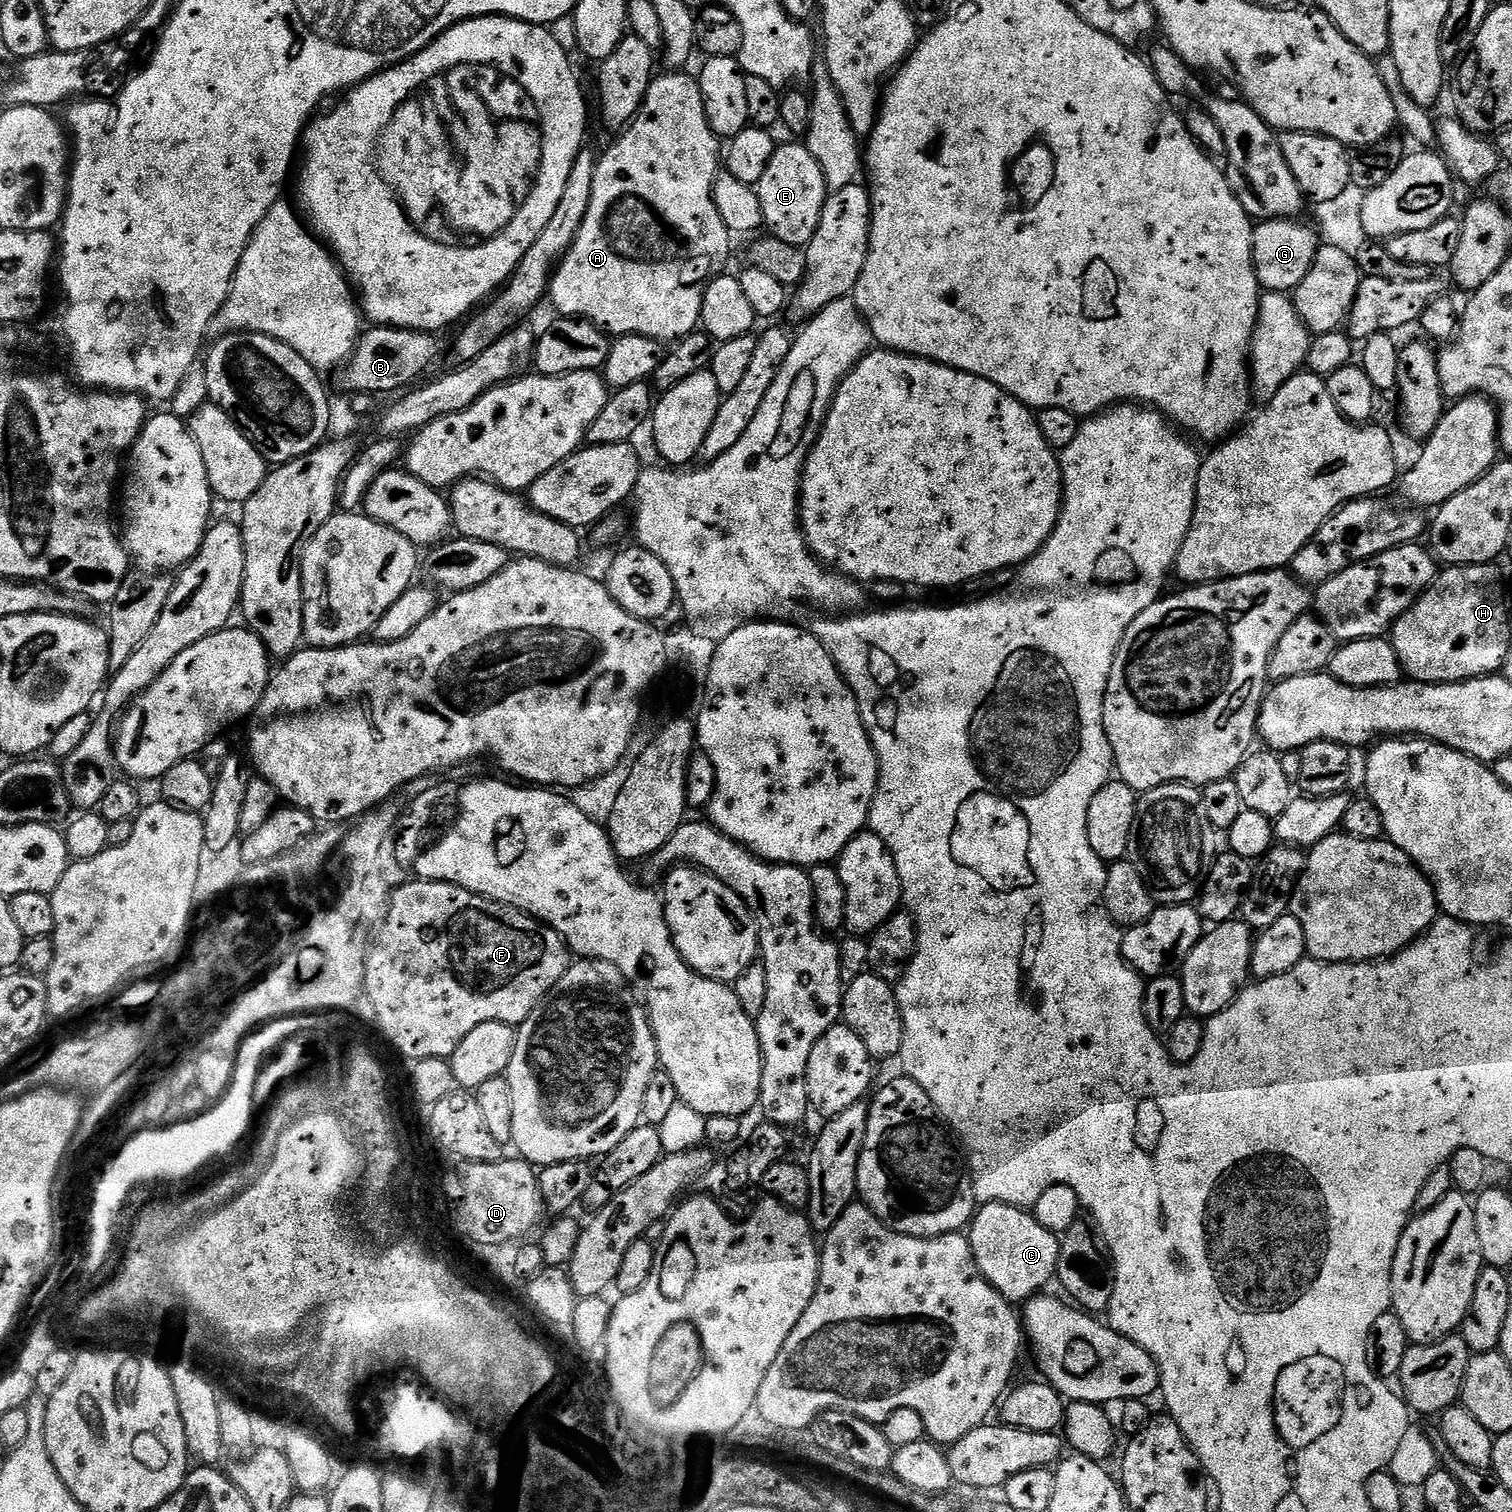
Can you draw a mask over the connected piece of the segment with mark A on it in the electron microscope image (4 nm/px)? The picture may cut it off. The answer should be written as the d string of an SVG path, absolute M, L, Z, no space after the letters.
M668 70L665 73L665 76L657 75L653 79L632 123L617 135L620 137L604 153L599 153L594 170L594 190L590 194L590 210L586 210L586 218L574 238L571 250L564 255L564 259L557 264L556 271L552 274L547 299L552 300L561 317L588 320L613 337L645 336L661 342L677 342L697 331L705 285L727 269L724 267L727 266L728 255L732 252L733 237L726 222L722 222L722 214L718 214L718 206L714 206L714 182L722 168L722 140L714 134L706 118L700 81L695 75L687 76L687 71L684 70Z

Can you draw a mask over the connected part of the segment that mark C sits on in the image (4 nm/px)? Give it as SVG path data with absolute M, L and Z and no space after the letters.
M985 1204L972 1218L970 1239L978 1270L988 1279L990 1286L1006 1299L1013 1302L1027 1302L1033 1296L1043 1293L1048 1283L1053 1283L1058 1266L1061 1237L1046 1230L1046 1226L1036 1221L1031 1211L1015 1208L1009 1204Z

